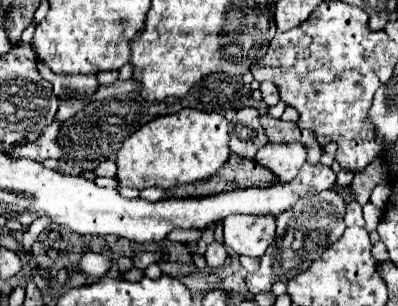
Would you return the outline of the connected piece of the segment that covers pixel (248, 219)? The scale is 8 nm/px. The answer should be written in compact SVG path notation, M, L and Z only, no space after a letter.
M230 215L222 225L226 247L248 257L262 257L276 235L276 217L272 215Z

